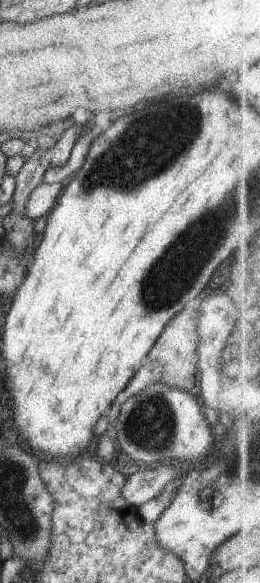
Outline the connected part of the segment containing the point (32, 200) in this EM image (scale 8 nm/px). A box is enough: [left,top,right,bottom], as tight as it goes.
[25,182,65,223]

